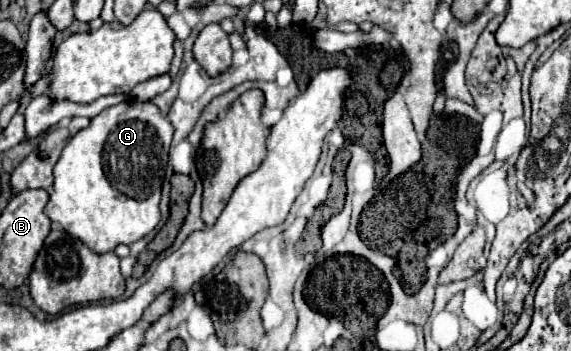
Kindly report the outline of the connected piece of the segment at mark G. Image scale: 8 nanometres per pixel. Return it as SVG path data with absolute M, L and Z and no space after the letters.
M125 101L103 109L97 117L91 119L89 127L73 135L61 151L61 157L53 169L55 183L45 207L47 217L51 221L57 221L71 237L81 239L95 253L113 251L119 243L135 243L137 239L153 231L161 219L159 199L171 137L173 125L159 113L153 103Z

